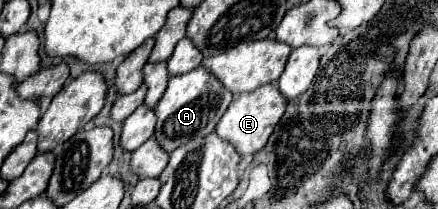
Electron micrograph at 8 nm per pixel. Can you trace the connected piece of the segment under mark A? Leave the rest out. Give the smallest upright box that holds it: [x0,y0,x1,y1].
[154,66,232,154]

